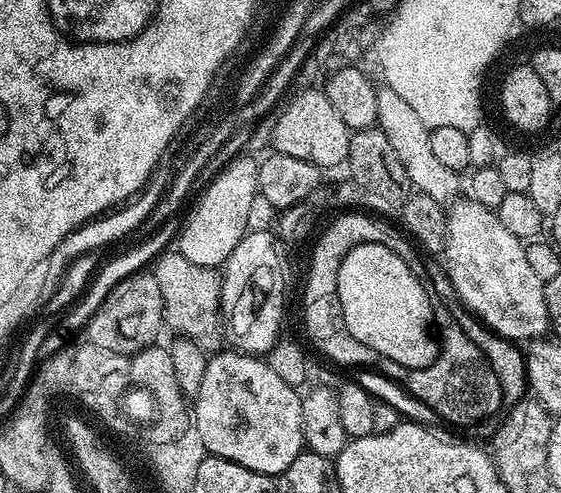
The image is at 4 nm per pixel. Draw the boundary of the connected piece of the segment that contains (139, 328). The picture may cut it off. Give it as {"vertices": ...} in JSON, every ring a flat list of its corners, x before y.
{"vertices":[[139,272,129,274,100,304,100,308,84,327,88,342,96,349,106,350,112,354,133,356,138,351,151,345,158,334,158,329,163,329,162,297,160,296,160,284,156,284,156,276,153,272]]}

